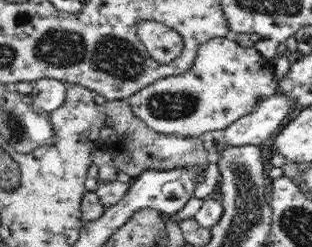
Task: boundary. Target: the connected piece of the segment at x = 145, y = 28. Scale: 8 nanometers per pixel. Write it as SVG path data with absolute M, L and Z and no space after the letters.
M160 22L140 23L138 35L146 44L150 54L162 64L168 64L170 60L176 59L180 55L181 48L184 47L180 34L169 29L168 26L161 25Z

